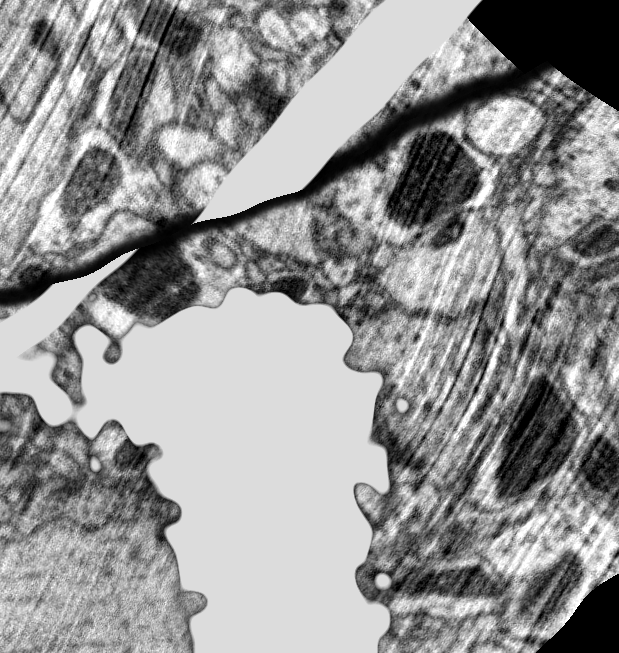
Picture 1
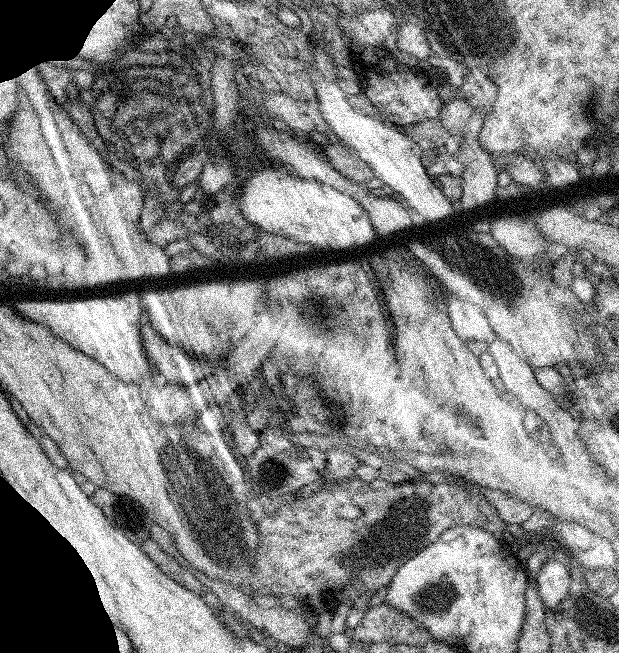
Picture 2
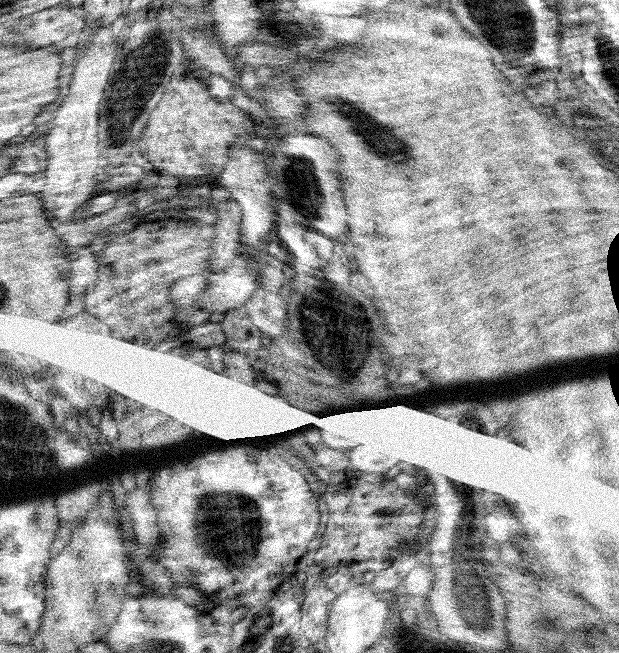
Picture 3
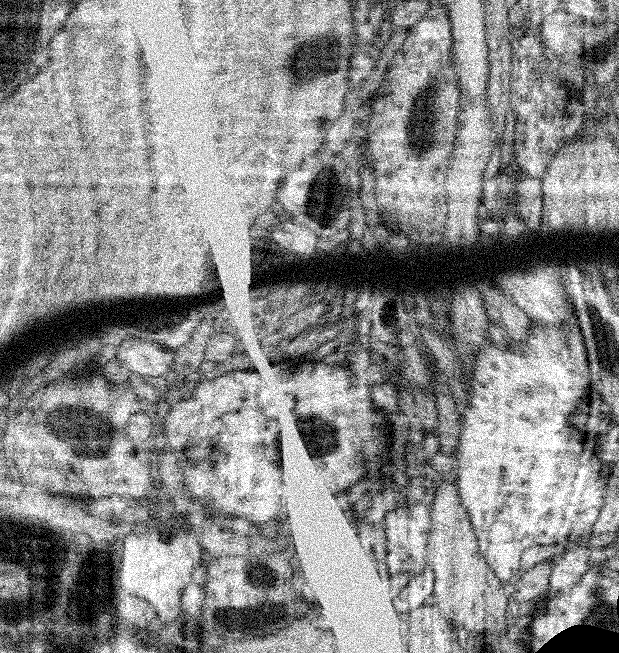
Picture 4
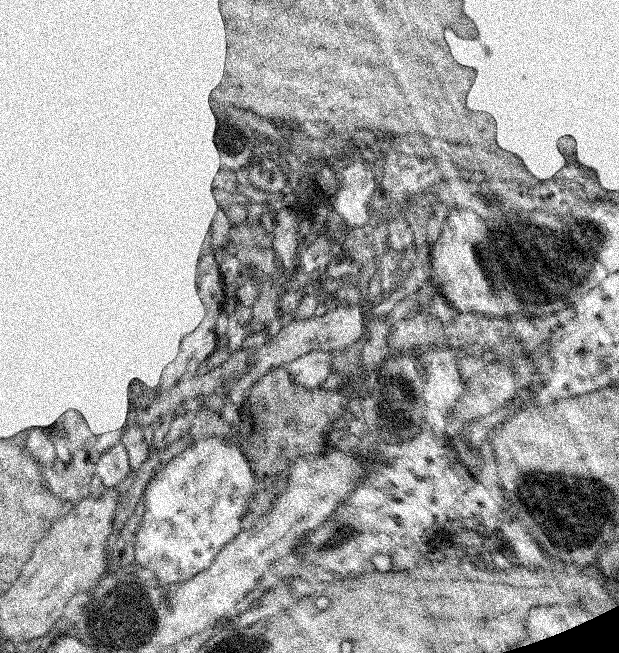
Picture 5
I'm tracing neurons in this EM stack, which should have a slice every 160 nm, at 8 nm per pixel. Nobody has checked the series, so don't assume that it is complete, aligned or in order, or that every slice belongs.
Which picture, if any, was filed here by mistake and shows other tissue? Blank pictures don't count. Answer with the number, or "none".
2

